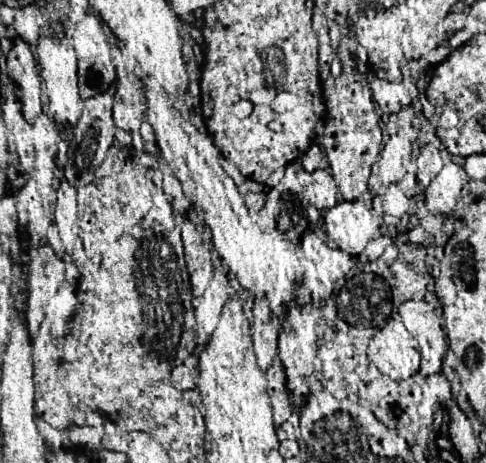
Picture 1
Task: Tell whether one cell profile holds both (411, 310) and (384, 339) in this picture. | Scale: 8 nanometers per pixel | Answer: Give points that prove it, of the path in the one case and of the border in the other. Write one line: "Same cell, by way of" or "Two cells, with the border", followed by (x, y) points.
Two cells, with the border (397, 316), (404, 324), (406, 331), (415, 339), (416, 347), (420, 352), (421, 365), (418, 377)

